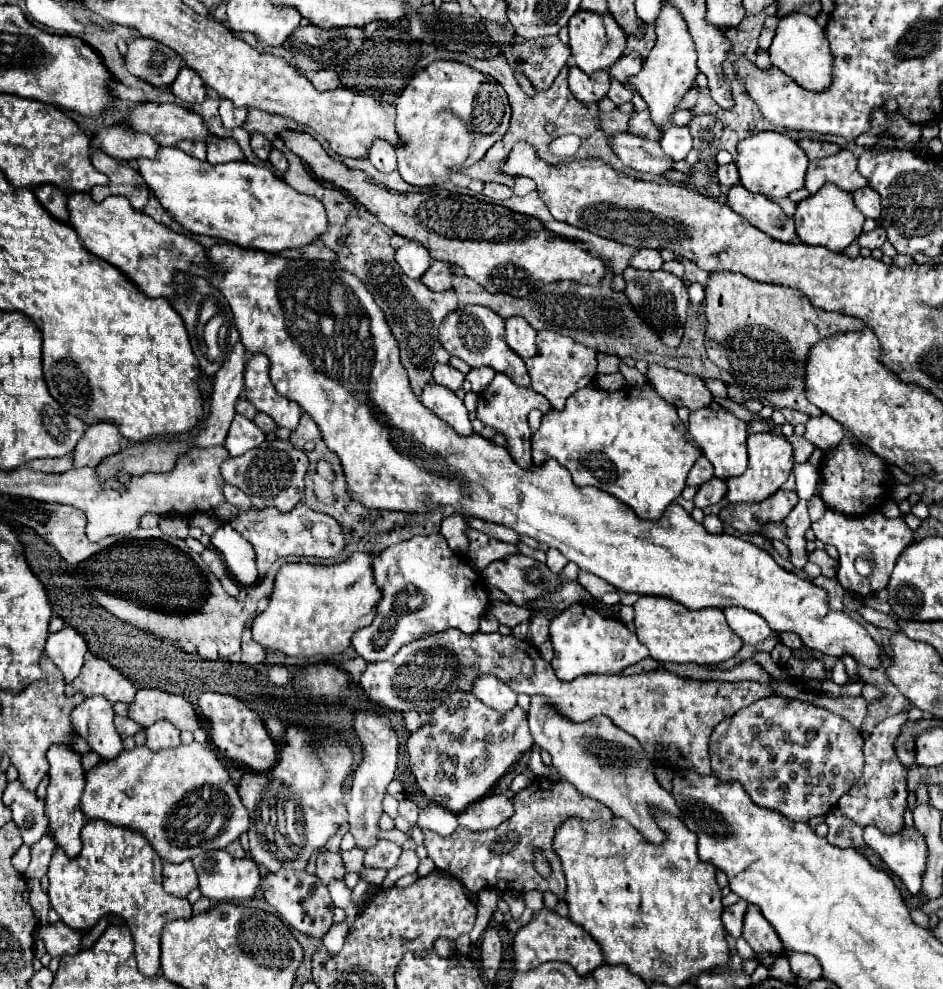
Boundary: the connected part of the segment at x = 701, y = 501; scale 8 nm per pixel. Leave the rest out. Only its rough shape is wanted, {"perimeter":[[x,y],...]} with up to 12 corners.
{"perimeter":[[713,477],[703,483],[695,495],[695,507],[719,503],[727,485]]}

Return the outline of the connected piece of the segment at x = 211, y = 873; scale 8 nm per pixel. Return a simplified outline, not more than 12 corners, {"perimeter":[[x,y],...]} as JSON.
{"perimeter":[[207,851],[193,859],[215,901],[249,901],[261,885],[251,857]]}

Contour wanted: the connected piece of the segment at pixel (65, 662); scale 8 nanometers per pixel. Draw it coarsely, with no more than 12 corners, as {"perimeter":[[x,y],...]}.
{"perimeter":[[73,627],[49,633],[43,653],[71,683],[87,643]]}

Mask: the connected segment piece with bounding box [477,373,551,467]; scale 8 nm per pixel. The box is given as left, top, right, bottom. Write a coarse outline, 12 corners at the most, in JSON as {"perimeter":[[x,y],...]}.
{"perimeter":[[495,375],[479,393],[477,419],[507,437],[521,467],[531,461],[527,413],[551,405],[531,387]]}

